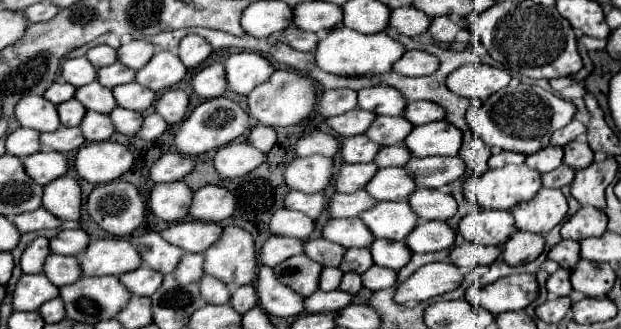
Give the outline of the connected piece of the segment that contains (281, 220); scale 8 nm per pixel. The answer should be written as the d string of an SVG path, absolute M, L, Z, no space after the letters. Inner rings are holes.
M281 208L271 218L271 232L277 236L293 236L299 240L309 240L315 230L315 220L309 220L309 216ZM283 232L311 232L311 234L283 234Z

